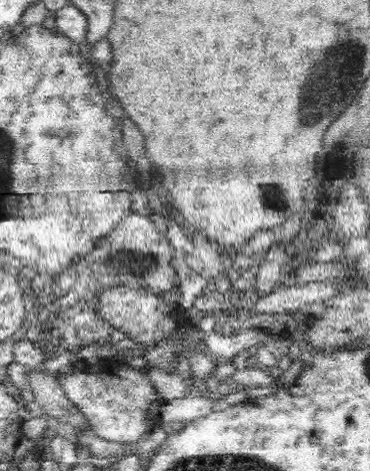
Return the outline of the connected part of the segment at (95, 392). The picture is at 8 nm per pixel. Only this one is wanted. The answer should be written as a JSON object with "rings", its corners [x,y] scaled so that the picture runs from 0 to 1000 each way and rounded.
{"rings":[[[297,760],[270,764],[259,773],[208,766],[189,788],[173,794],[170,803],[157,803],[159,817],[195,858],[230,881],[243,915],[265,928],[332,943],[370,938],[432,898],[430,877],[449,851],[424,832],[424,820],[397,783],[349,779]]]}

